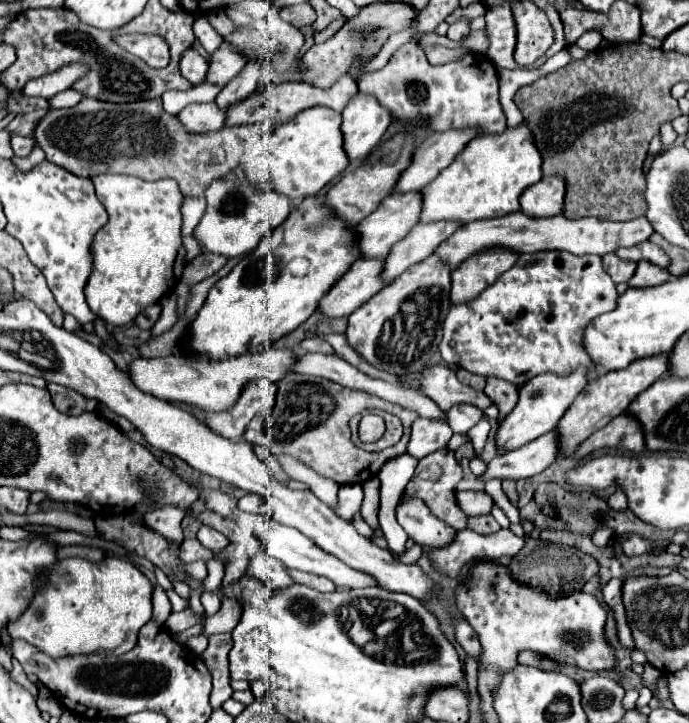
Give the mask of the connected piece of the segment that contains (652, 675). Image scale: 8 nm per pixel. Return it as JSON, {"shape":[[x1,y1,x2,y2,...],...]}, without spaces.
{"shape":[[645,663,645,673,643,673,643,683,645,683,645,687,649,687,651,691,655,689,655,681,657,681,657,677,661,675,661,671,657,671,655,667,651,667,649,663]]}

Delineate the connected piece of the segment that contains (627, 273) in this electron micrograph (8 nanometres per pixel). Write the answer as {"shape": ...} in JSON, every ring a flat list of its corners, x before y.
{"shape":[[615,253,611,255,603,255,603,269,611,275,611,279,615,283,623,283,623,281,629,281,635,273,635,267,637,263,633,261,623,261,619,259]]}

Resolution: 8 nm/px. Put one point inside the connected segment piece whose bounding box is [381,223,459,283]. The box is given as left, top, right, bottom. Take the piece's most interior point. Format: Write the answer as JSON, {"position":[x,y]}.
{"position":[422,239]}

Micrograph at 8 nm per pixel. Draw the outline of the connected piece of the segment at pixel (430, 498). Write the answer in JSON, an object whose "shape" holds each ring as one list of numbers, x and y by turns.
{"shape":[[443,447,443,449,431,453,419,461,417,471,415,471,413,479,409,481,405,493,423,499,437,519,441,519,447,525,451,525,453,529,461,531,461,529,465,529,465,521,467,521,467,515,459,509,459,505,455,501,455,485,461,481,461,477,463,477,463,471,455,459,455,453,447,447]]}

